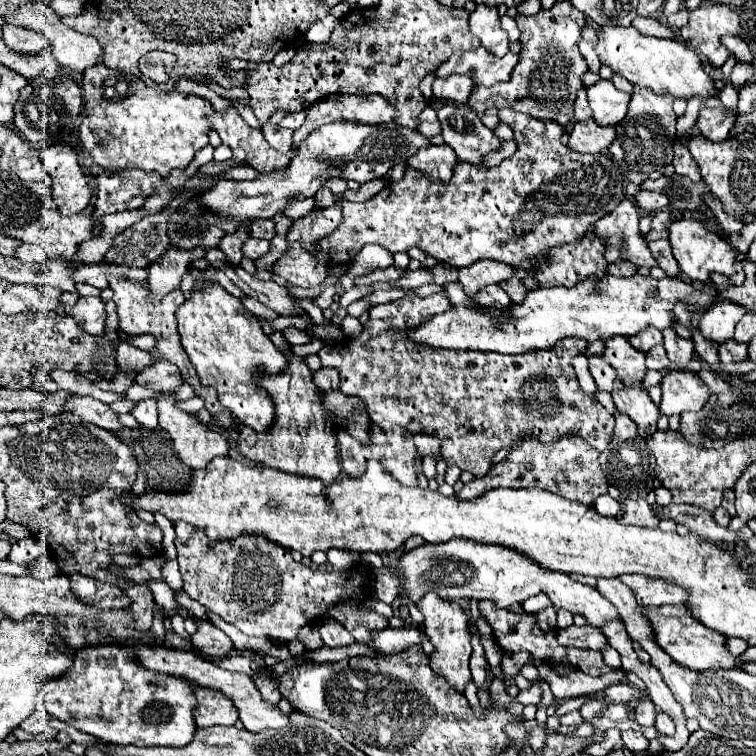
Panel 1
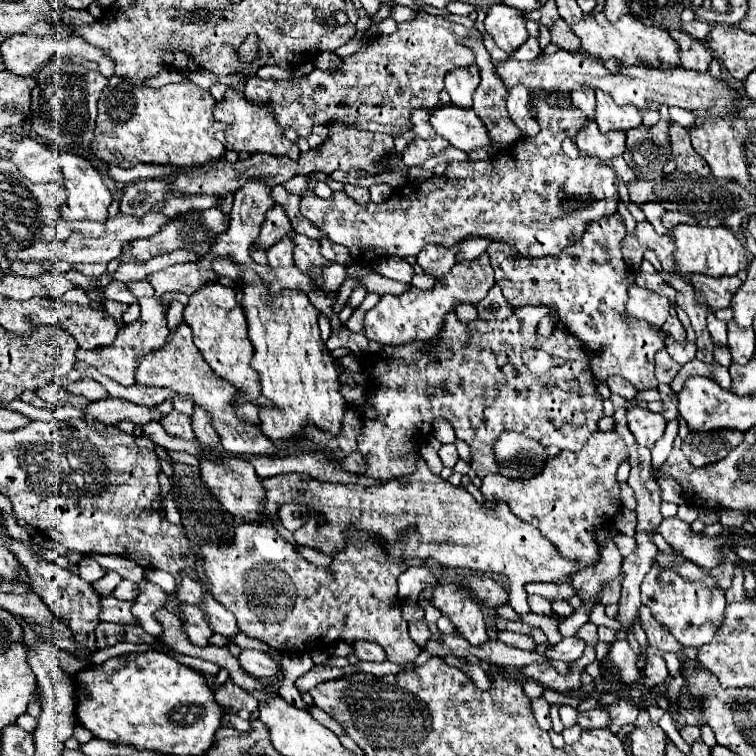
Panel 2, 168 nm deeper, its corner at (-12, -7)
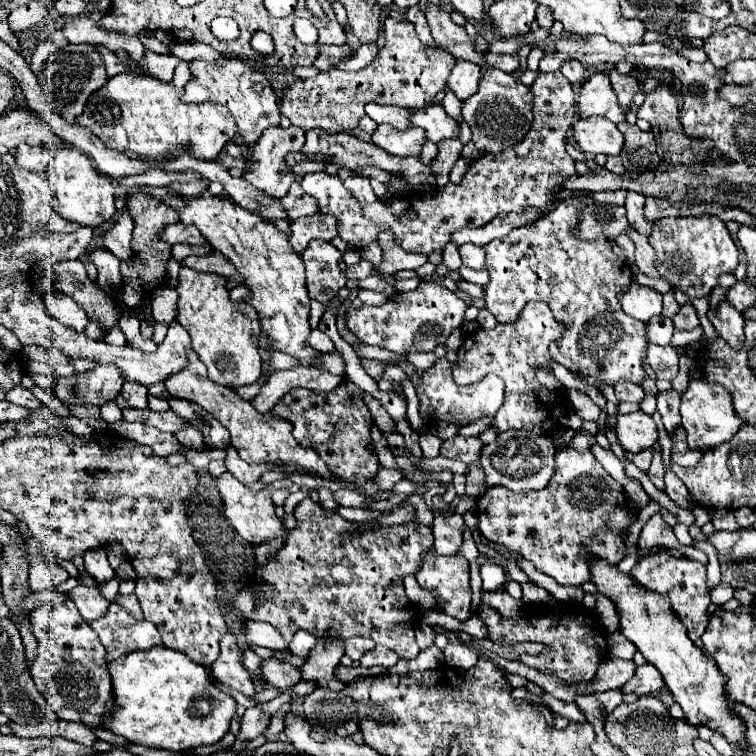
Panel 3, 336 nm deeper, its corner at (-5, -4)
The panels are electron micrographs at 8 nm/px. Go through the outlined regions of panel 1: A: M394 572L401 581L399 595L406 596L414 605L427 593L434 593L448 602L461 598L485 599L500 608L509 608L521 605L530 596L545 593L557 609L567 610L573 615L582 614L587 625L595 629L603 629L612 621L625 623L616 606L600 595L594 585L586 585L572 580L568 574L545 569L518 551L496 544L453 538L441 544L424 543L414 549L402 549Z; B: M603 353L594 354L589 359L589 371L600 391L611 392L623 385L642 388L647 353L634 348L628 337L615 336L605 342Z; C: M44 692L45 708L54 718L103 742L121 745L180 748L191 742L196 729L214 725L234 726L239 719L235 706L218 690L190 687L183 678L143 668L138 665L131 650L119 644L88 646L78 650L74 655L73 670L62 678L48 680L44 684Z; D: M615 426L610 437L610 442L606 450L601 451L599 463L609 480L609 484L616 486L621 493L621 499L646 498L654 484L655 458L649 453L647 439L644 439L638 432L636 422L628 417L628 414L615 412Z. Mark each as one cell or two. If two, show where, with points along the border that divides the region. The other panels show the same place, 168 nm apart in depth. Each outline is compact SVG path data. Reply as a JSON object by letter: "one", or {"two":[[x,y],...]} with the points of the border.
{"A":"one","B":{"two":[[603,353],[603,357],[613,367],[624,384]]},"C":{"two":[[193,687],[192,692],[195,701],[192,706],[192,718],[196,728]]},"D":"one"}

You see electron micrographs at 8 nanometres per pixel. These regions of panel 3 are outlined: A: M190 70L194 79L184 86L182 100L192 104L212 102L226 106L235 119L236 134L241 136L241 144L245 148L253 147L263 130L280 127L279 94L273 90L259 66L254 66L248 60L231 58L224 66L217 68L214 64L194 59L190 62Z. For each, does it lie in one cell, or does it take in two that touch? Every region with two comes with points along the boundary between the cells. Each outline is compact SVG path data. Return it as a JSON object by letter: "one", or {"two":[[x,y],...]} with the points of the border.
{"A":"one"}

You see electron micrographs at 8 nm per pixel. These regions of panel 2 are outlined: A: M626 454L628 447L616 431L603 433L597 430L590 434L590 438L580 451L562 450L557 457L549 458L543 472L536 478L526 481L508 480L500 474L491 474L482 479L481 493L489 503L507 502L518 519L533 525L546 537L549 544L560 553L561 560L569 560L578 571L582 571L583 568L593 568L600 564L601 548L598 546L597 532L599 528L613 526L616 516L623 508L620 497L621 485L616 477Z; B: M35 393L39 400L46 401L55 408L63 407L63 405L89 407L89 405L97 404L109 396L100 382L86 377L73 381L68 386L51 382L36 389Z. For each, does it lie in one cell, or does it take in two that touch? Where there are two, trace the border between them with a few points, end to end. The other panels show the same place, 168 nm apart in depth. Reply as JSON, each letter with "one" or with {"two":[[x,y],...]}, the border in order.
{"A":"one","B":{"two":[[65,386],[68,391],[81,396],[90,404]]}}

